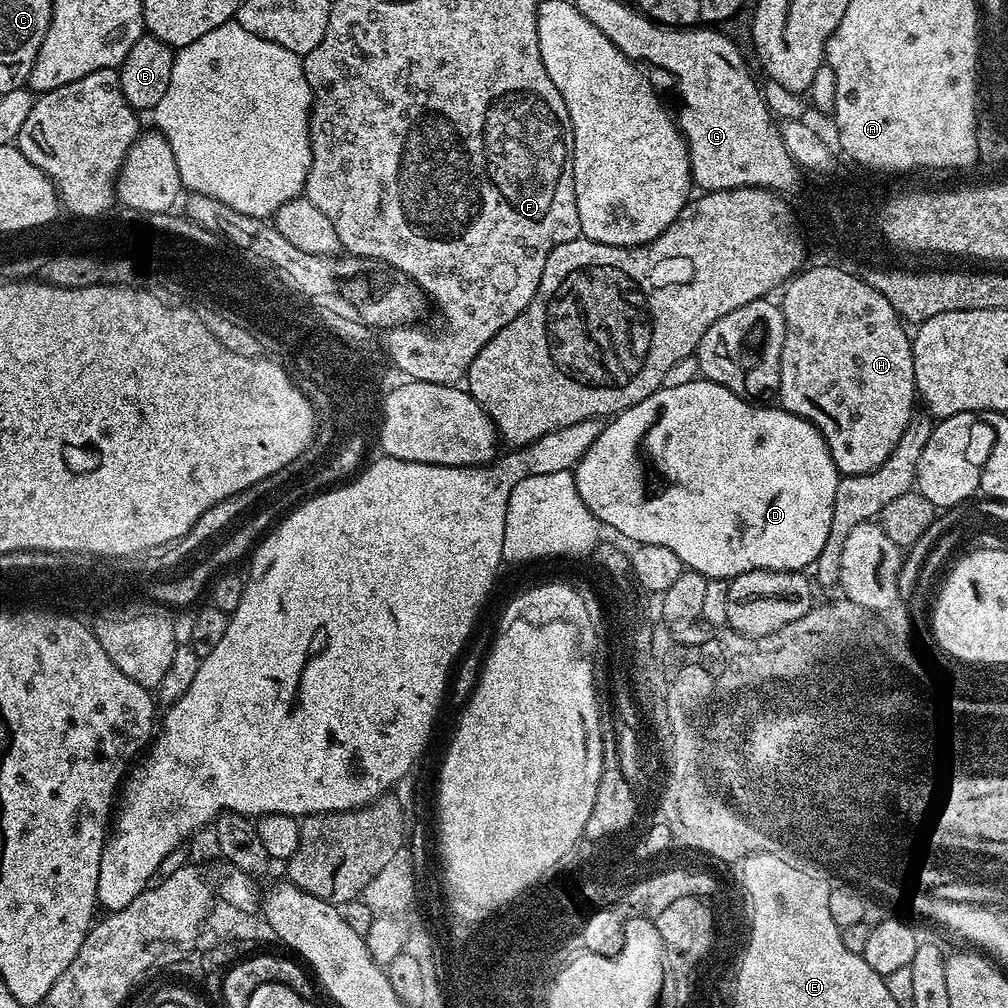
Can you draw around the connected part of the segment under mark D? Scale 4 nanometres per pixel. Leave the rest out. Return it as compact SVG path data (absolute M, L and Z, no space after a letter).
M703 378L695 379L684 380L681 384L669 383L650 394L650 398L642 398L642 402L611 417L603 425L597 440L577 461L574 469L582 502L586 502L588 509L596 515L596 519L613 533L621 532L626 539L634 540L637 545L666 546L666 550L674 550L674 554L678 554L685 569L707 576L709 580L729 581L733 576L746 574L750 570L798 572L811 569L818 554L822 554L822 546L826 546L826 538L830 534L830 518L834 514L834 494L841 480L828 444L824 441L824 435L809 420L790 414L785 408L757 406L753 401L726 390L726 386L718 382Z

